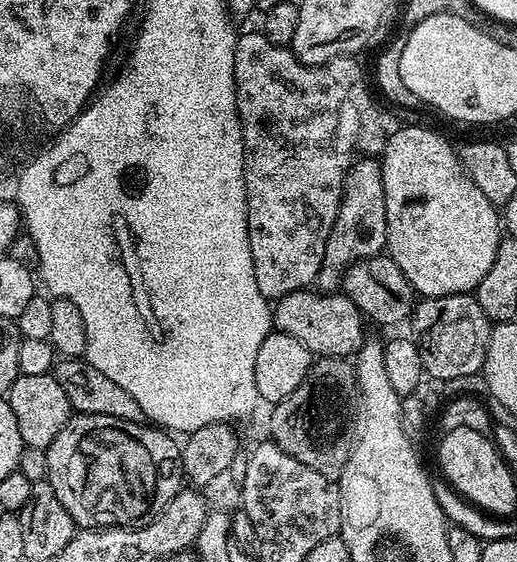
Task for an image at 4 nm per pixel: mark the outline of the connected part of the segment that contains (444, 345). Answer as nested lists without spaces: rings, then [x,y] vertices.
[[[457,293],[443,297],[422,297],[409,318],[409,332],[418,345],[423,370],[438,381],[454,381],[457,377],[481,374],[492,322],[480,311],[477,296]]]

